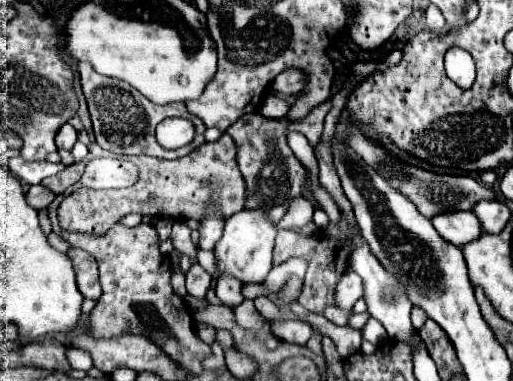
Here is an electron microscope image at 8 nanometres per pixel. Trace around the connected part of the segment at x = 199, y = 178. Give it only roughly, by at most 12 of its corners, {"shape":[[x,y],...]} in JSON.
{"shape":[[236,144],[178,160],[138,156],[126,190],[78,189],[59,205],[68,232],[104,236],[130,212],[204,220],[244,208]]}

